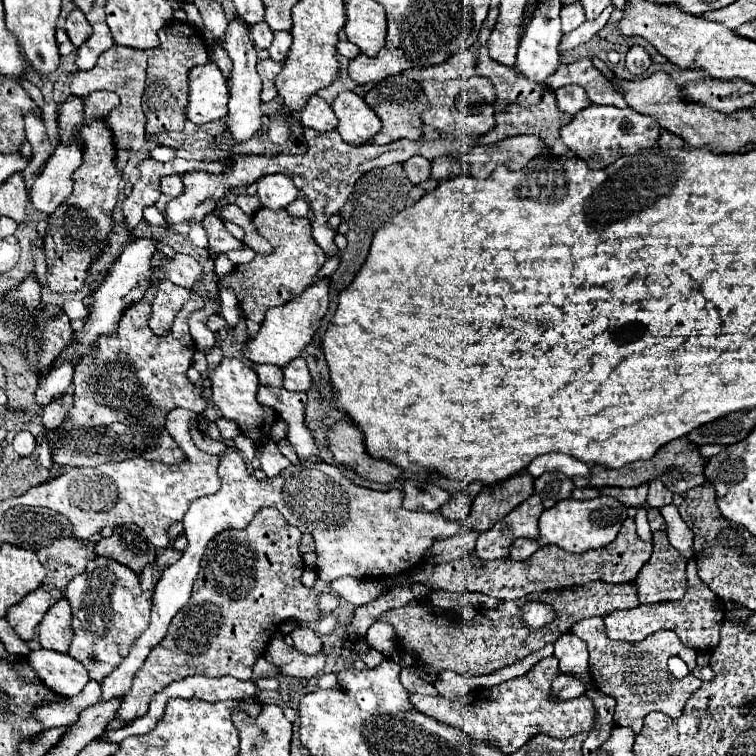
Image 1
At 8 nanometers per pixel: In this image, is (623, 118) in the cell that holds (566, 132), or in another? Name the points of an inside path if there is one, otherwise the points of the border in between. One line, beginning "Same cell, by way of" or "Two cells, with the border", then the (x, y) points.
Same cell, by way of (590, 134)

